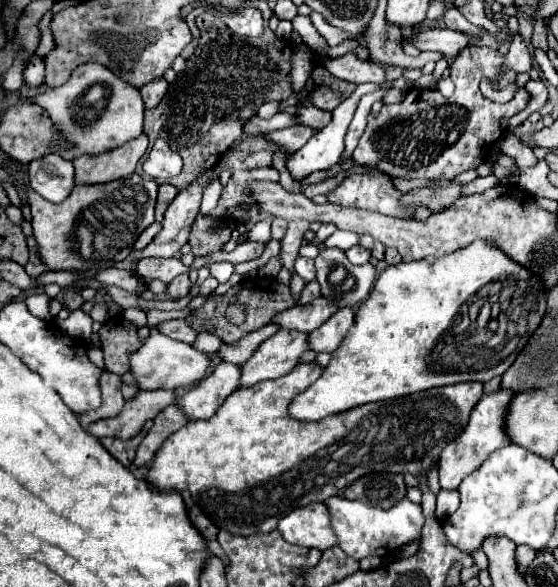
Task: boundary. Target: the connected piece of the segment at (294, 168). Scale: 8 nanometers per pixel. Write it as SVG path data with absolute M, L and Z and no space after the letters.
M388 67L388 69L386 69L386 81L384 81L382 85L376 85L376 83L362 83L362 85L358 85L356 91L354 91L348 99L344 99L344 101L332 111L330 123L328 123L324 129L320 129L314 137L310 137L310 141L308 141L302 149L298 149L296 153L292 153L292 155L288 157L286 167L288 167L290 175L292 175L292 179L300 183L300 181L304 181L310 173L322 171L322 169L328 169L330 165L334 165L334 163L340 159L340 153L344 151L344 135L346 135L346 129L348 129L348 125L350 125L350 121L352 121L352 117L354 117L354 111L356 111L356 107L358 107L360 97L366 95L366 93L384 89L384 87L392 87L392 83L394 83L398 77L402 77L404 71L406 71L406 69L402 69L402 67Z

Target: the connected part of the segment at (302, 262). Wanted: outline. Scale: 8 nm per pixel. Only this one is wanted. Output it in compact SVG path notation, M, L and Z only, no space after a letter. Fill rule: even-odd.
M298 257L294 269L296 269L296 273L298 273L304 281L312 281L312 279L316 277L316 269L314 269L314 261L312 261L312 259Z

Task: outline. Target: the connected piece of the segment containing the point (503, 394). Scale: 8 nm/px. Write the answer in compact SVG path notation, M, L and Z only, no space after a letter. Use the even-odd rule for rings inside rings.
M506 389L484 395L478 401L478 405L472 409L468 425L462 431L462 435L458 435L452 443L446 443L446 447L442 449L442 455L438 459L438 475L440 475L440 487L442 489L458 489L462 479L466 475L470 475L472 471L476 471L480 467L480 463L492 451L508 445L508 437L506 437L506 431L504 431L504 417L506 417L506 409L508 409L512 395L514 393L506 391Z

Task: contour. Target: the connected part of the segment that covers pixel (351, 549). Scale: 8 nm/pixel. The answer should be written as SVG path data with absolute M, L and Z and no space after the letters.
M334 495L334 497L326 499L324 505L328 507L330 523L332 523L336 539L338 539L338 547L346 555L354 557L356 561L360 561L364 557L370 557L370 555L378 555L378 547L398 549L404 543L414 541L414 537L420 539L422 509L420 509L420 505L416 505L416 503L408 501L408 499L402 499L400 513L396 513L398 503L394 507L390 507L390 509L380 509L380 507L370 507L370 505L364 505L364 503L344 499L340 495Z

